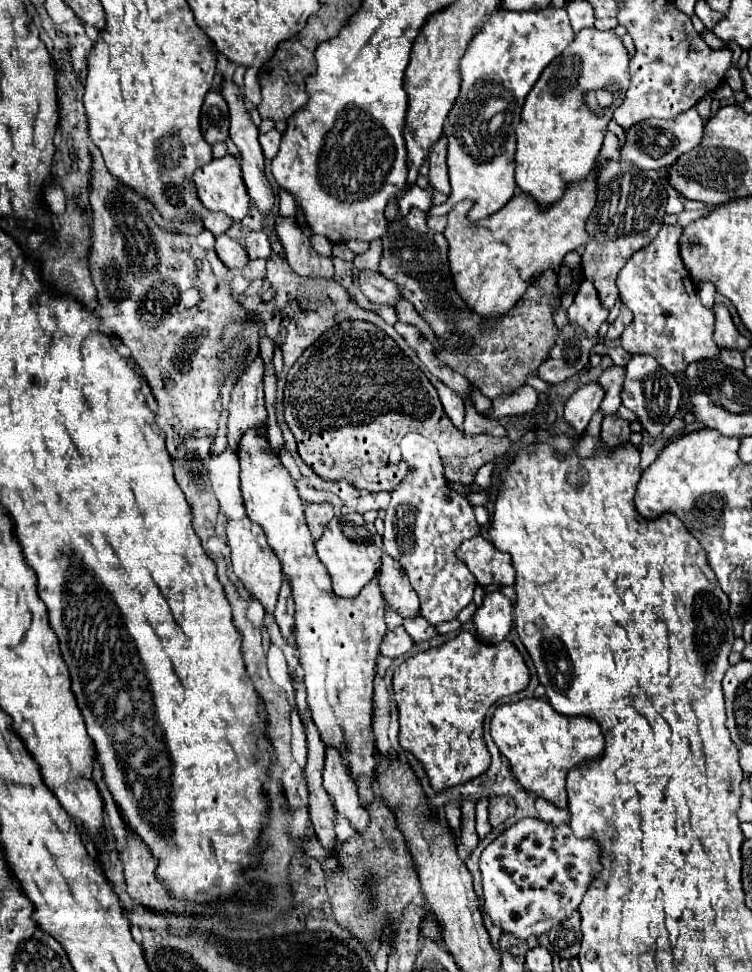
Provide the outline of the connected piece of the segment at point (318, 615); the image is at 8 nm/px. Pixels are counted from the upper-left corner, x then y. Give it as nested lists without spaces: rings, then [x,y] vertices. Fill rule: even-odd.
[[[248,428],[238,446],[240,456],[240,490],[246,514],[252,522],[260,524],[268,536],[270,546],[274,548],[276,556],[282,562],[284,576],[290,580],[292,596],[296,604],[296,622],[294,622],[294,642],[298,650],[298,660],[302,666],[302,682],[308,694],[308,708],[312,714],[314,724],[320,730],[324,744],[334,744],[342,750],[346,764],[350,766],[350,774],[356,780],[358,794],[364,800],[364,804],[370,804],[374,798],[374,780],[372,772],[376,766],[376,742],[372,734],[372,690],[374,690],[374,668],[378,658],[380,642],[386,634],[386,622],[384,622],[384,610],[386,602],[382,598],[382,590],[378,586],[378,578],[374,582],[366,584],[362,592],[356,598],[338,598],[330,586],[330,576],[326,574],[326,568],[320,564],[316,550],[314,550],[314,538],[306,526],[304,518],[304,500],[298,494],[298,488],[290,476],[290,472],[282,466],[278,456],[270,450],[270,442],[266,434],[260,434],[258,428]]]

